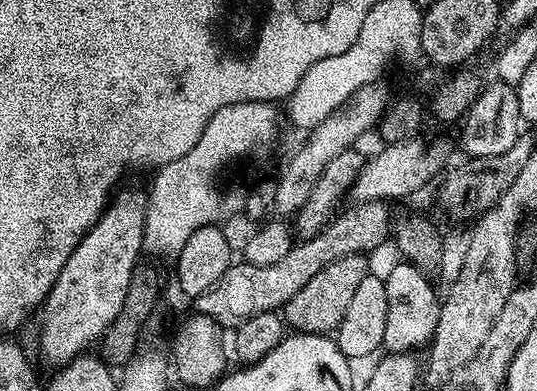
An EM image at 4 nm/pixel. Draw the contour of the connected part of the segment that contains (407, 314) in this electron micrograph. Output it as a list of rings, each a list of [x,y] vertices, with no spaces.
[[[407,261],[398,264],[384,275],[386,292],[388,293],[388,317],[384,325],[384,341],[382,347],[390,353],[414,353],[417,347],[425,348],[436,333],[436,325],[440,321],[440,295],[422,276],[421,266]]]

